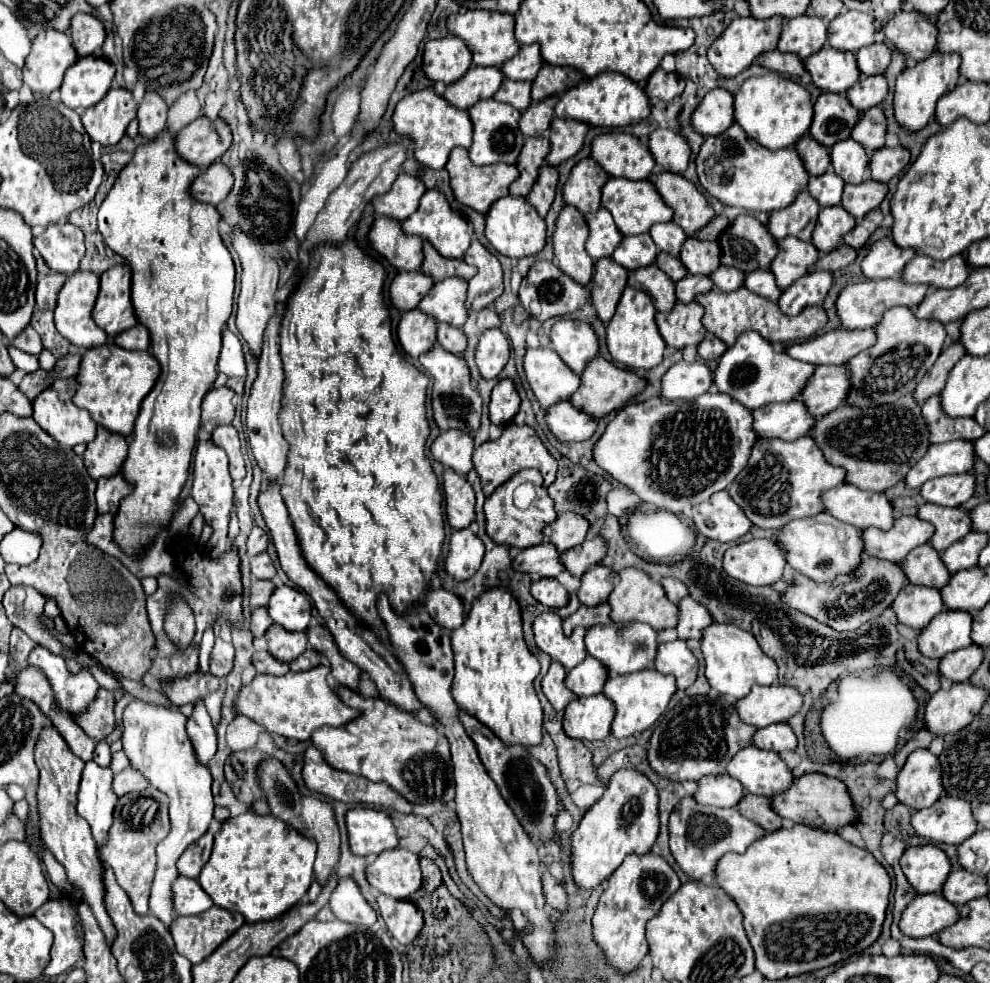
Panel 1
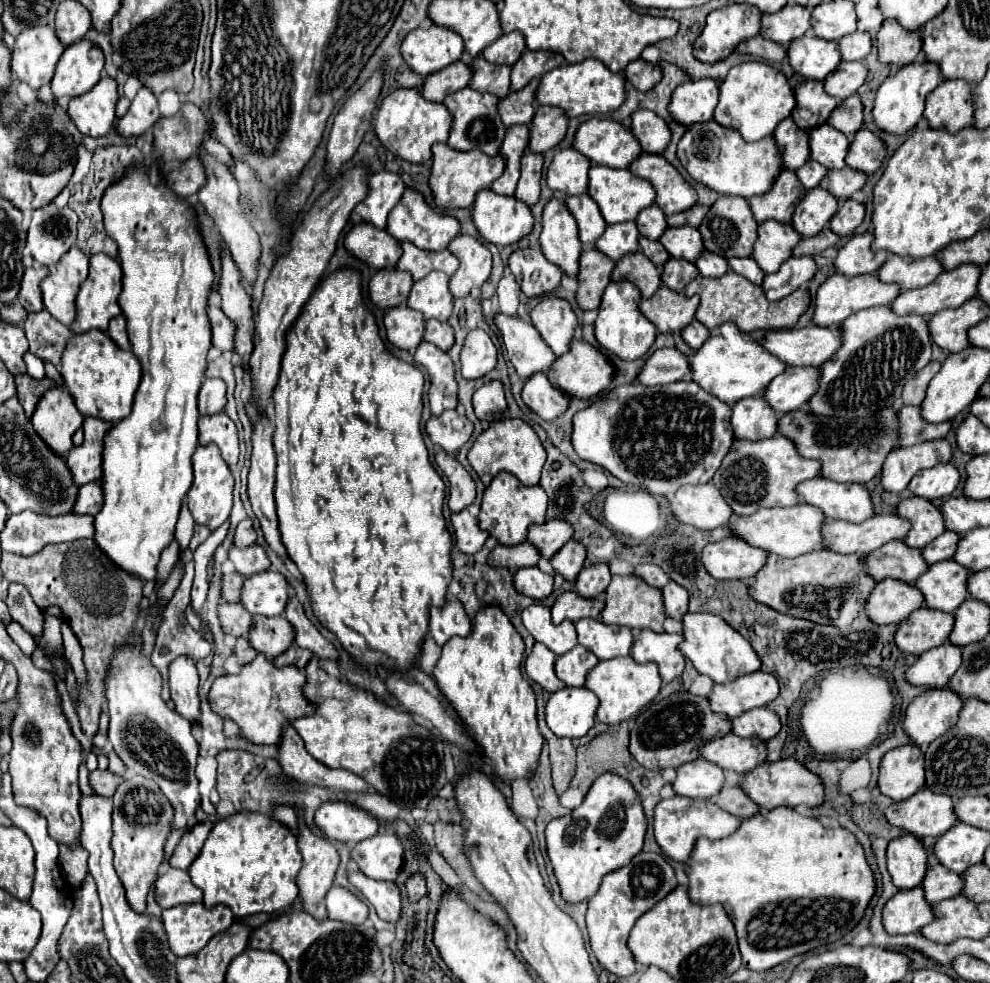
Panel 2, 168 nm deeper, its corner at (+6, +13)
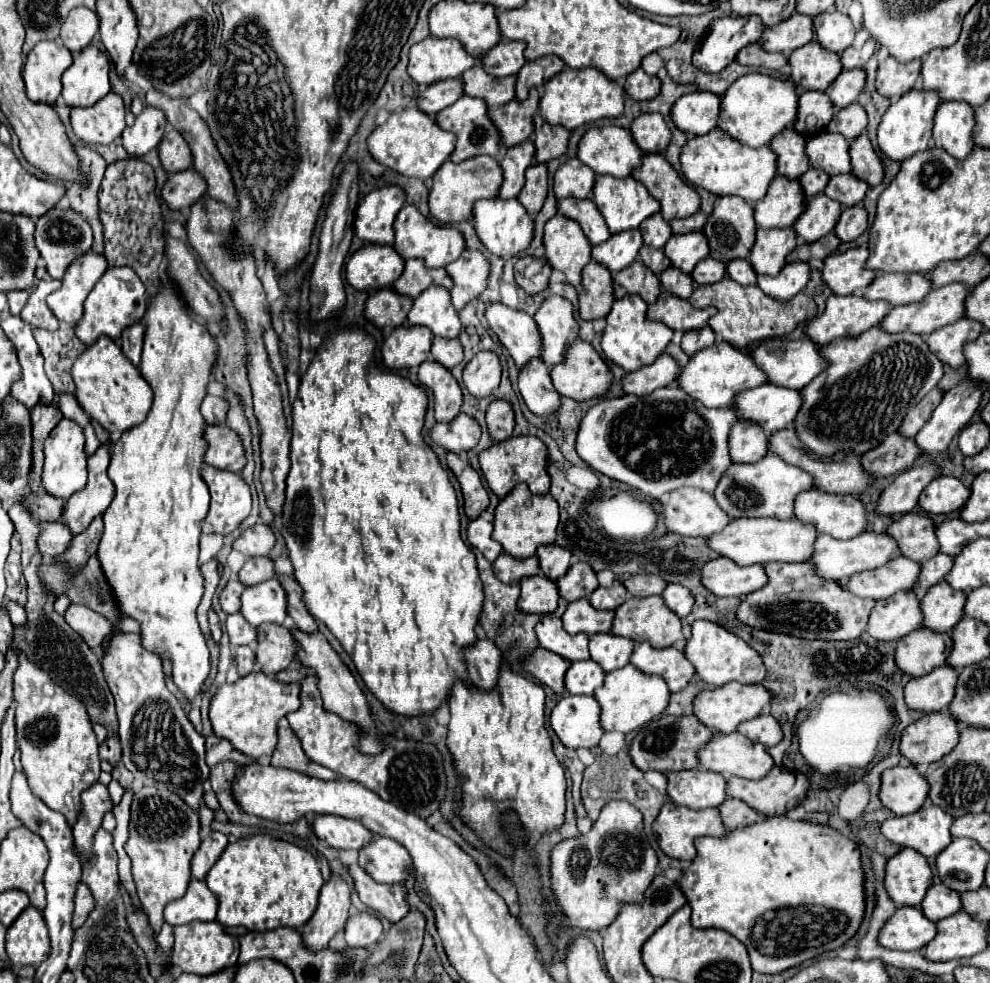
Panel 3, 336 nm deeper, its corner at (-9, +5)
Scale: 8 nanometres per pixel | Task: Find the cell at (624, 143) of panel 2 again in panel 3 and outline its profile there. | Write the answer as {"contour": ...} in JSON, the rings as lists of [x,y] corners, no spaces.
{"contour":[[[591,127],[579,143],[577,157],[593,167],[597,175],[629,177],[643,161],[643,151],[631,139],[631,131],[623,127]]]}

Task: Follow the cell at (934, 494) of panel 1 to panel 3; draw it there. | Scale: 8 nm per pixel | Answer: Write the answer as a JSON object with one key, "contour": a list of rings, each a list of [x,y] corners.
{"contour":[[[941,475],[933,479],[919,497],[919,507],[931,515],[953,513],[965,505],[969,499],[969,489],[957,477]]]}

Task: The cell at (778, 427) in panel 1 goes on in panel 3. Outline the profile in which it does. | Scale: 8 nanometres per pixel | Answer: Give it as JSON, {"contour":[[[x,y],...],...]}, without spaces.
{"contour":[[[743,419],[733,425],[729,435],[729,447],[731,459],[735,463],[755,463],[769,453],[763,427],[759,427],[757,423],[743,423]]]}

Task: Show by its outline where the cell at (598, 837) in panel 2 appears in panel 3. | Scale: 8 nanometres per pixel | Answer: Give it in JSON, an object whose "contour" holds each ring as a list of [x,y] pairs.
{"contour":[[[625,799],[609,801],[587,835],[565,839],[557,843],[551,853],[551,885],[555,899],[559,901],[561,911],[567,917],[567,925],[577,929],[607,927],[615,919],[621,901],[639,903],[643,899],[643,891],[653,881],[655,873],[657,873],[657,855],[643,831],[643,815],[639,813],[639,809],[631,807],[631,803],[627,803]]]}

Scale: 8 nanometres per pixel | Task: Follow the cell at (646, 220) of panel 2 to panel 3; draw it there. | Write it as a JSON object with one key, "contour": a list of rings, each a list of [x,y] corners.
{"contour":[[[659,213],[651,215],[649,219],[645,219],[641,225],[639,225],[639,231],[643,235],[643,241],[645,245],[651,245],[651,247],[657,247],[657,249],[663,249],[667,239],[673,235],[671,231],[671,225],[661,219]]]}

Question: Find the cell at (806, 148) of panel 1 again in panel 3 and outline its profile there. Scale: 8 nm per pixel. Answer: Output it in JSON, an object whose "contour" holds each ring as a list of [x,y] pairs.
{"contour":[[[787,127],[775,139],[771,141],[771,149],[777,153],[777,173],[785,175],[789,179],[799,179],[803,171],[807,171],[811,165],[807,163],[805,153],[807,139],[799,135],[793,127]]]}

